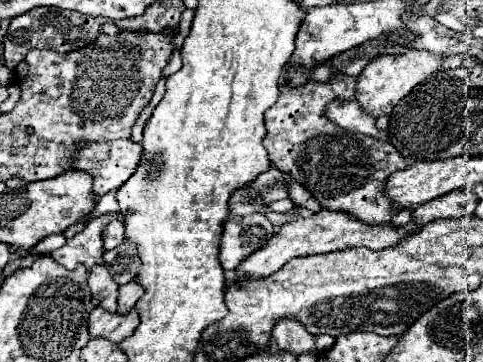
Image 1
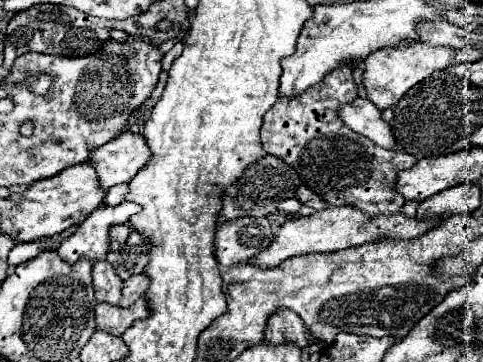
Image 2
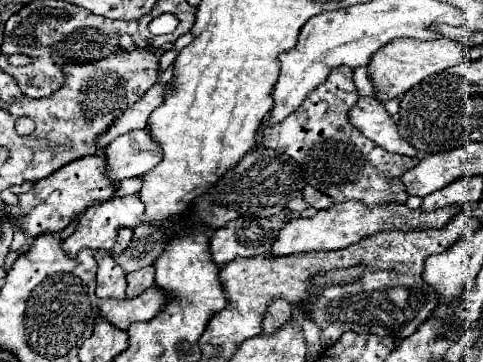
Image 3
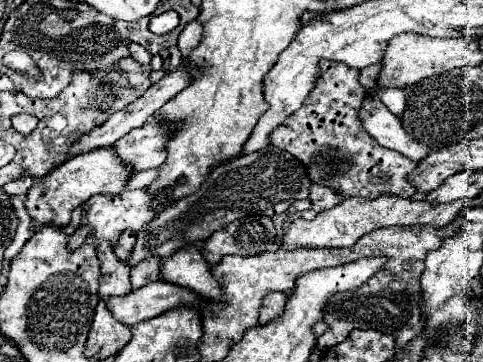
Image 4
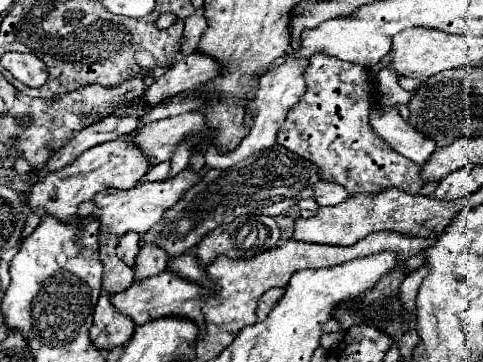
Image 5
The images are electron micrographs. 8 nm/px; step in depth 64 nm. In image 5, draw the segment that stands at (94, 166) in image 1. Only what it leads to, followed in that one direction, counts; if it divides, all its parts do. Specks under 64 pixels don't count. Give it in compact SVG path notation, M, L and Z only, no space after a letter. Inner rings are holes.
M188 112L142 124L130 134L130 140L148 158L150 164L160 164L172 158L174 146L180 140L200 130L204 130L204 116L200 112Z

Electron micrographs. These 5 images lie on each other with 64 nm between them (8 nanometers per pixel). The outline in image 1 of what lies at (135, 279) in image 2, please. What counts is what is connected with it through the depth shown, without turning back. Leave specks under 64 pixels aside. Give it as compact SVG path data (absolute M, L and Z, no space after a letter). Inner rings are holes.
M134 280L130 284L126 284L126 286L122 286L120 294L118 294L118 310L116 312L118 314L128 314L136 306L142 292L144 292L144 288L140 288Z

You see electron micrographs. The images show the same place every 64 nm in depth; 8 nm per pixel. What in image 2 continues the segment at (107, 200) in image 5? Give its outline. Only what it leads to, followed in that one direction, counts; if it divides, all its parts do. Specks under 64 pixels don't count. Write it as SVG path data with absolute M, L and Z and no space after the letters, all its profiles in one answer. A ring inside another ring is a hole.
M122 202L116 208L96 208L96 212L92 212L92 216L88 216L70 238L62 240L60 248L56 250L58 256L68 264L74 264L80 260L80 256L88 258L90 262L104 260L104 256L110 252L108 228L118 222L126 224L136 212L140 212L140 206L128 202Z

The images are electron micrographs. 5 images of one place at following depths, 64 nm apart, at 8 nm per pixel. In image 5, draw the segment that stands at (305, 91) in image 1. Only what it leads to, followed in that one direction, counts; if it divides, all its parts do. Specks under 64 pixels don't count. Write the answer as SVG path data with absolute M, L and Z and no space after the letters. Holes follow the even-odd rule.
M316 54L304 76L308 90L296 108L288 112L276 134L276 142L316 164L322 180L336 182L350 194L378 194L384 188L418 194L422 188L420 166L388 148L370 130L368 112L376 102L376 86L368 76L368 68Z

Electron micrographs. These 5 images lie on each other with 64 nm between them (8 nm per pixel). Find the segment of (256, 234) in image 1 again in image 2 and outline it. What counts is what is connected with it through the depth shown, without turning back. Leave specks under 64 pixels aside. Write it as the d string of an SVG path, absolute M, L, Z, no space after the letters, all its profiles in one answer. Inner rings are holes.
M236 218L220 224L216 232L216 258L222 268L248 262L272 242L266 218Z

